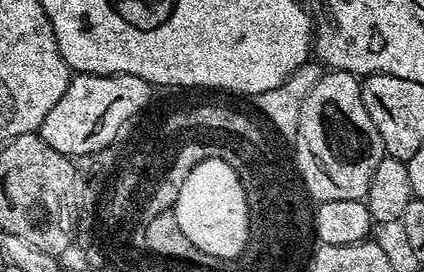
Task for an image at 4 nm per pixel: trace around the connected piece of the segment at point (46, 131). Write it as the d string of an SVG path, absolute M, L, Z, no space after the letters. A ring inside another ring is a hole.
M76 73L65 88L65 96L49 108L49 116L39 125L38 133L57 152L68 156L89 155L110 147L119 129L130 118L152 105L153 87L132 74Z

